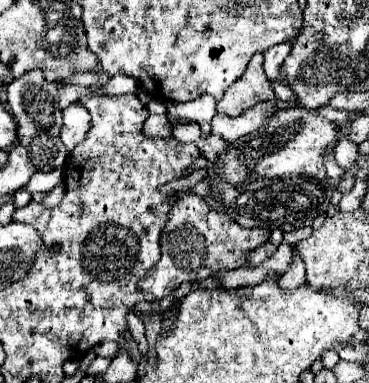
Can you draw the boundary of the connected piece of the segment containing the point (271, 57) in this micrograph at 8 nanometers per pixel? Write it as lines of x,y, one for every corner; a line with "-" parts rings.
284,42
284,44
276,44
272,48
268,48
264,52
264,70
266,70
266,76
270,80
282,80
282,74
280,74
280,64
284,62
284,58
290,54
292,50
292,42

